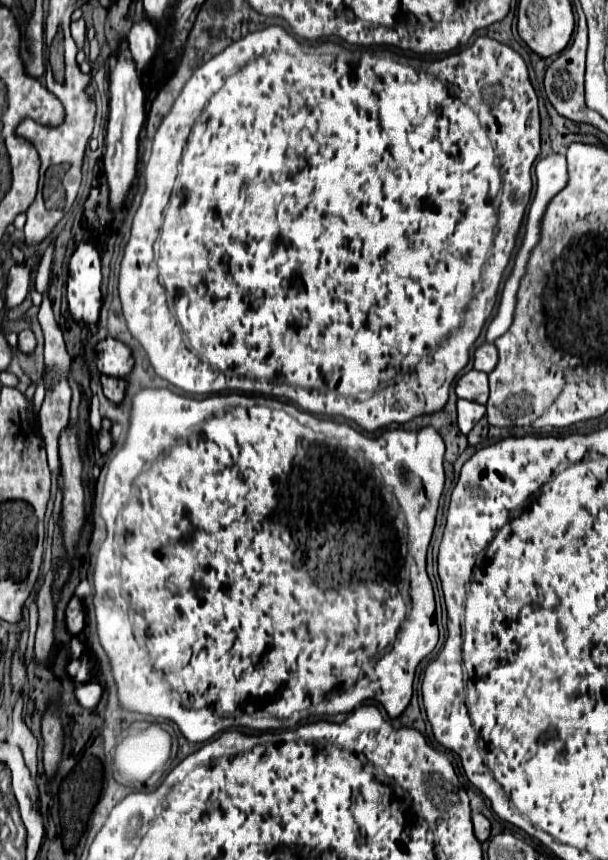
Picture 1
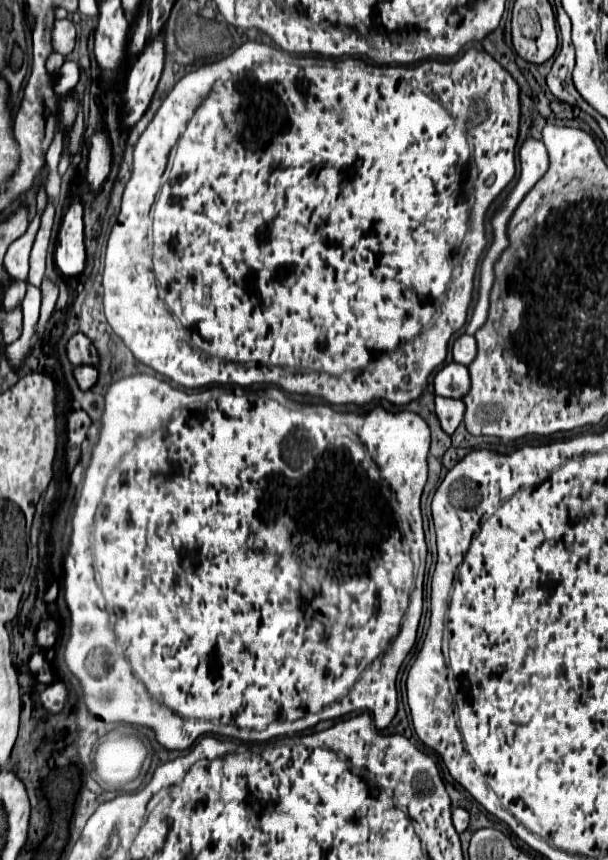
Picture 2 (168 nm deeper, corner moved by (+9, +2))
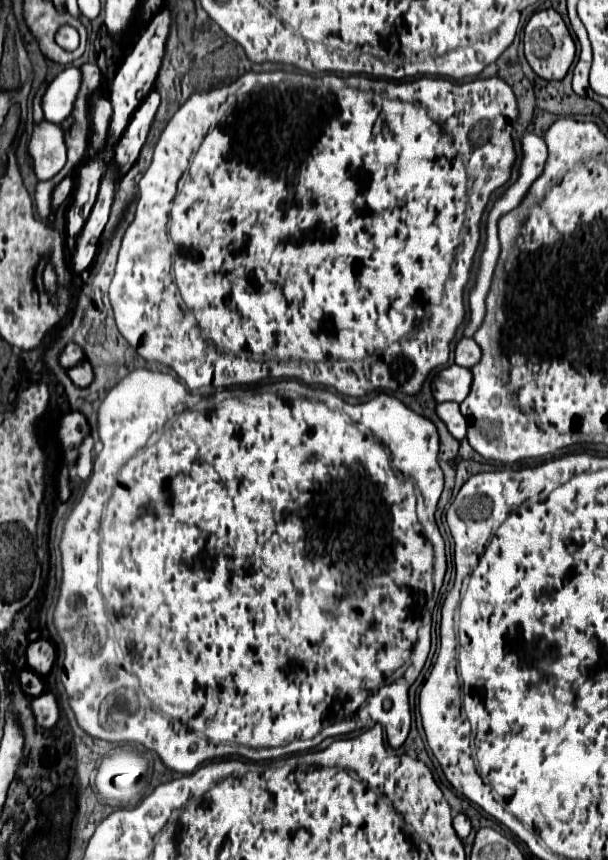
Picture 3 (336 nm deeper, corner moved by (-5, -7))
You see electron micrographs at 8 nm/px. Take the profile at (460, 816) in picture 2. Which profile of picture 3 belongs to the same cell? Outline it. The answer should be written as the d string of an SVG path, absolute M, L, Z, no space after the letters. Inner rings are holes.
M457 814L453 818L453 828L455 828L459 838L467 838L469 832L471 832L471 822L469 822L469 818L465 814Z

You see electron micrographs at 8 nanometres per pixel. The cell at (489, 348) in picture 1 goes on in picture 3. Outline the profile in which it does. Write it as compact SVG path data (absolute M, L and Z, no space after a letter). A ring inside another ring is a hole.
M461 338L455 348L455 364L459 366L475 366L481 360L481 348L473 338Z

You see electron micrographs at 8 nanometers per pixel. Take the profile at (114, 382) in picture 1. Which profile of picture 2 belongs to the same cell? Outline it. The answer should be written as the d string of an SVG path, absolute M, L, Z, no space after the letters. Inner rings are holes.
M79 365L73 369L73 375L81 389L91 389L93 381L97 381L97 369L93 369L93 365Z

